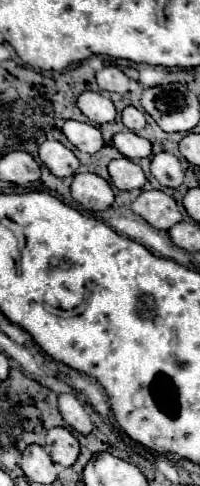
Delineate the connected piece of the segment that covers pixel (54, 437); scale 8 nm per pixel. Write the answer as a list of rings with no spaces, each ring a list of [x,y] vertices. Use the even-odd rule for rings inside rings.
[[[51,428],[47,432],[47,452],[61,466],[73,466],[79,456],[79,442],[67,428]]]

